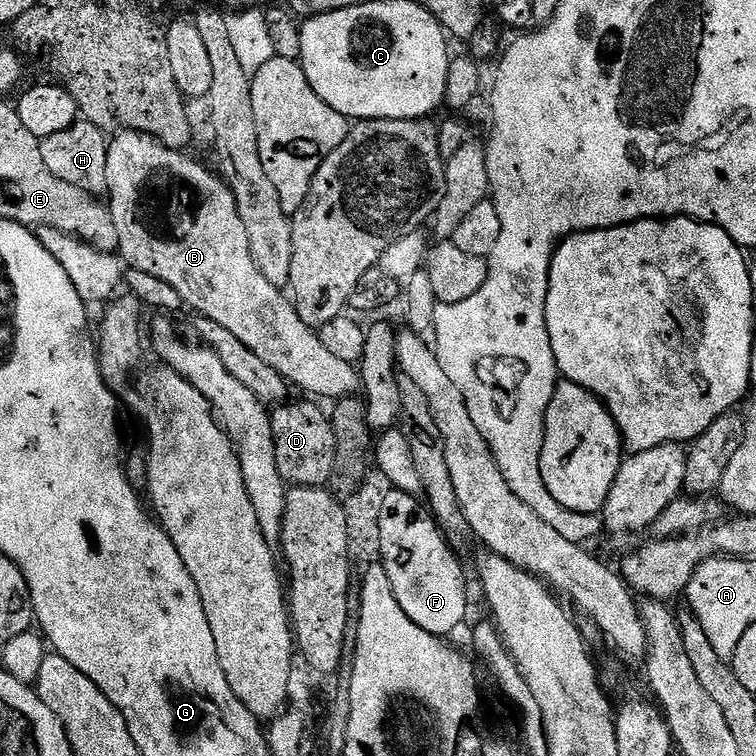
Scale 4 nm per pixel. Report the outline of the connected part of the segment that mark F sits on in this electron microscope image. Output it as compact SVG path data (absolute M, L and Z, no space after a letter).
M393 490L383 499L380 560L390 578L394 598L398 598L398 606L406 610L410 622L422 626L422 630L441 638L451 637L451 632L463 625L470 593L464 585L464 568L460 565L461 557L449 548L447 540L440 532L440 527L432 518L432 513L417 497Z

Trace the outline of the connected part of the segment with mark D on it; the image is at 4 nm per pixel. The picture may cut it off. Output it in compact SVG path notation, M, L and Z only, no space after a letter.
M308 398L293 399L271 409L274 430L274 458L278 458L278 474L282 474L285 485L297 488L323 488L328 484L330 474L334 474L334 430L327 411L319 408L319 403Z

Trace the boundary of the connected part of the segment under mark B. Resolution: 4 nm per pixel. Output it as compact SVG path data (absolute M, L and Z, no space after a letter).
M121 130L109 139L108 153L106 154L106 178L104 179L106 203L112 209L114 226L118 229L118 242L120 243L118 252L123 263L128 268L137 268L146 274L154 274L154 278L162 278L162 282L170 282L170 286L174 286L174 290L178 290L178 294L182 294L185 305L189 309L193 308L193 313L218 322L218 326L226 326L226 330L230 330L230 334L234 334L234 338L238 338L238 342L242 342L242 346L254 350L254 354L258 354L258 358L262 358L262 362L266 362L266 366L278 370L278 374L282 374L282 378L287 380L293 389L301 388L304 391L301 393L312 398L319 398L321 401L328 400L327 402L335 402L341 400L343 396L359 393L361 387L357 365L342 362L342 358L330 354L330 350L326 350L326 346L322 346L320 337L314 329L306 326L306 322L302 322L302 318L296 313L296 305L292 303L291 299L281 289L275 288L270 282L266 282L266 278L262 278L258 266L254 266L254 258L250 254L250 234L246 234L246 225L242 223L242 218L238 214L238 206L234 202L234 194L230 191L228 185L220 179L213 169L211 172L210 169L203 168L198 161L191 160L190 157L184 155L188 154L174 148L167 148L162 142L158 142L144 132Z

